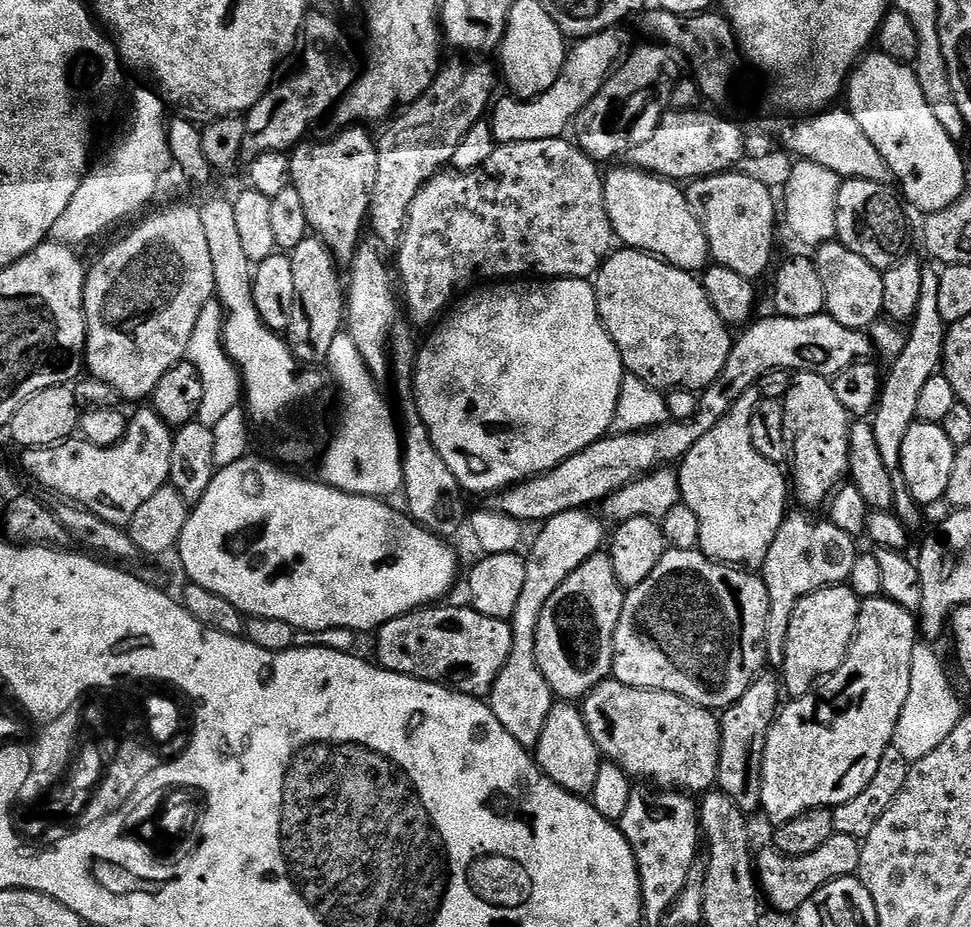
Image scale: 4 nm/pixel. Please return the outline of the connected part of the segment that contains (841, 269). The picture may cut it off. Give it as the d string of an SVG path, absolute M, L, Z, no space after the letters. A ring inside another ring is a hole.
M839 242L821 244L815 249L814 259L818 266L818 275L822 277L822 290L826 290L826 312L834 318L834 322L842 322L842 326L850 326L866 330L876 320L881 319L883 308L883 276L881 269L870 266L866 258L859 256L854 250L846 250Z

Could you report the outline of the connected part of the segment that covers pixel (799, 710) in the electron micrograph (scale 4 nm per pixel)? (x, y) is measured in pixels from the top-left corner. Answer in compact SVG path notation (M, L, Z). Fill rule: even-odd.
M881 594L861 603L856 636L842 666L805 696L789 699L768 732L760 808L772 826L815 808L833 809L866 790L882 754L892 747L906 694L910 694L910 661L917 643L917 617L898 602Z

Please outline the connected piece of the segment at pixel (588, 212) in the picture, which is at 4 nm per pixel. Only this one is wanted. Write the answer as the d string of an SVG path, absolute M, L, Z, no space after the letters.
M557 138L554 140L518 142L517 144L501 144L496 147L494 154L490 154L490 158L486 158L483 168L476 168L472 172L445 170L438 173L434 178L430 178L426 182L426 186L422 186L422 190L418 190L418 194L410 206L408 221L404 227L404 235L401 236L398 245L400 253L396 256L396 264L394 260L395 271L396 268L400 271L398 288L402 293L402 304L403 307L404 304L408 307L409 318L407 317L407 319L413 325L435 325L445 315L449 305L457 299L456 292L460 292L459 294L467 293L477 282L504 282L509 278L528 278L533 274L540 278L554 280L563 280L565 278L570 280L588 280L595 277L614 248L614 233L610 222L610 214L606 214L604 176L602 171L600 172L600 168L601 165L589 158L580 148L577 148L571 139Z

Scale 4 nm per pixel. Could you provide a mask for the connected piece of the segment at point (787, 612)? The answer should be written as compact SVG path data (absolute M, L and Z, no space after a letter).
M800 510L794 512L785 515L778 534L774 534L770 554L766 554L762 569L764 585L770 594L770 614L764 639L769 649L782 650L786 646L790 618L794 614L794 606L798 606L802 598L823 588L833 588L836 584L848 584L858 555L857 541L846 530L840 530L827 519L815 520L812 517L815 515Z

